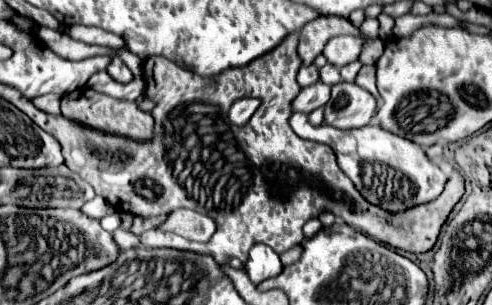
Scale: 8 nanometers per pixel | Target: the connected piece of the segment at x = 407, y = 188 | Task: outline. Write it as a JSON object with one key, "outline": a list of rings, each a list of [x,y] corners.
{"outline":[[[294,112],[290,116],[290,126],[300,138],[322,142],[334,148],[338,166],[356,184],[360,194],[370,204],[386,212],[404,212],[418,204],[432,202],[442,194],[444,184],[448,180],[446,174],[426,158],[424,150],[418,144],[400,138],[396,134],[390,134],[380,126],[368,124],[354,130],[338,130],[334,126],[322,124],[316,128],[308,122],[308,116],[300,112]]]}

